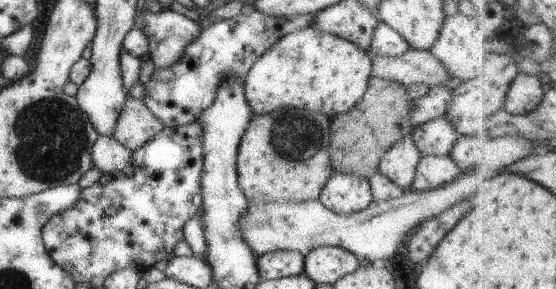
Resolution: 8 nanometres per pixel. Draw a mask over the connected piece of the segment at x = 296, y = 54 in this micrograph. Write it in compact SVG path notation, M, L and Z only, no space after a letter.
M307 27L283 36L249 69L244 93L255 115L269 114L275 108L295 108L335 116L353 108L368 87L372 56L339 36Z

